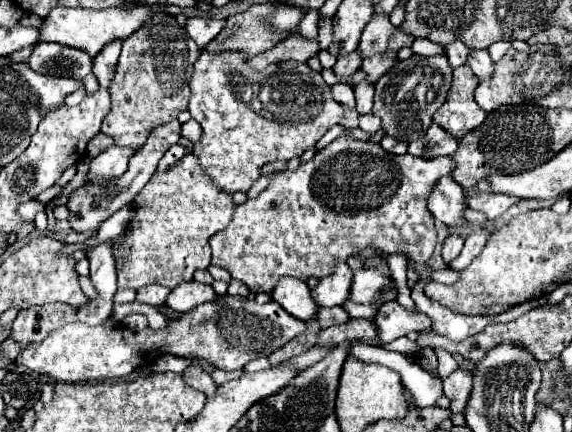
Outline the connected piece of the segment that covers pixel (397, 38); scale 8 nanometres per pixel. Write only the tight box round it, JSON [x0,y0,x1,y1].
[389,26,413,48]

